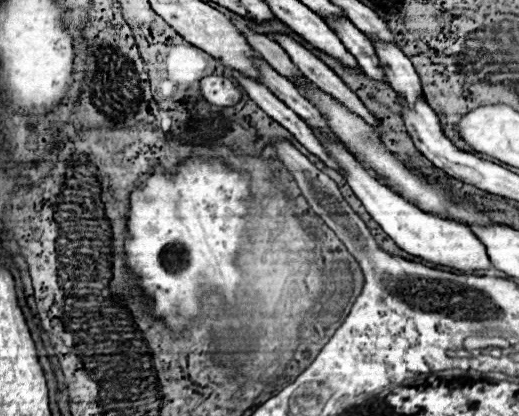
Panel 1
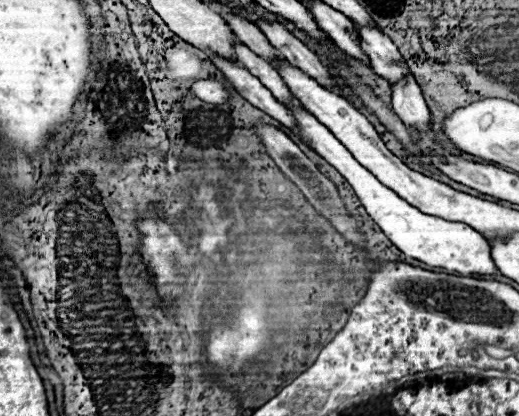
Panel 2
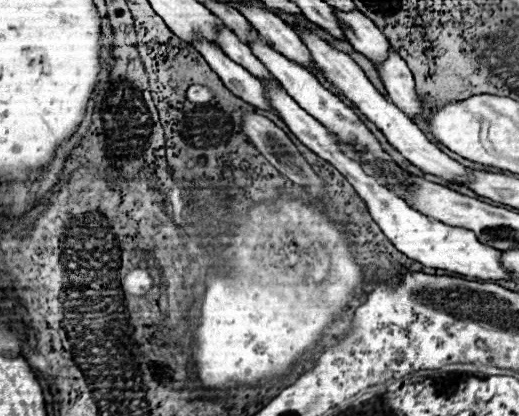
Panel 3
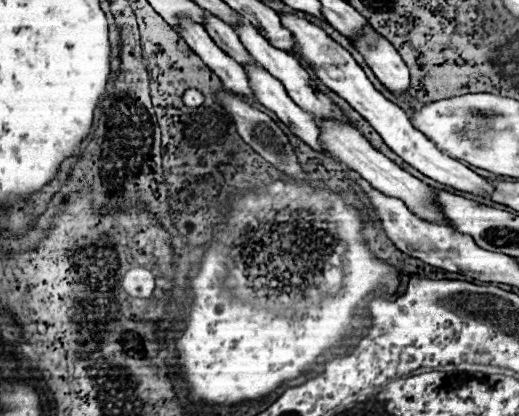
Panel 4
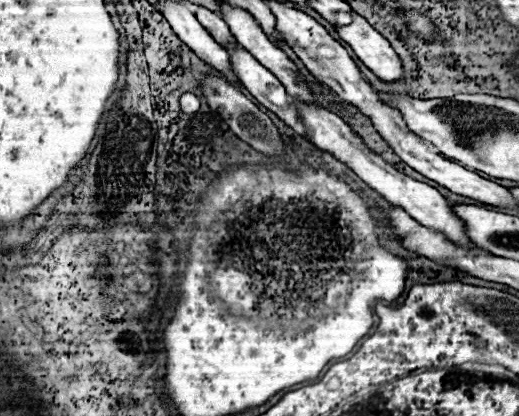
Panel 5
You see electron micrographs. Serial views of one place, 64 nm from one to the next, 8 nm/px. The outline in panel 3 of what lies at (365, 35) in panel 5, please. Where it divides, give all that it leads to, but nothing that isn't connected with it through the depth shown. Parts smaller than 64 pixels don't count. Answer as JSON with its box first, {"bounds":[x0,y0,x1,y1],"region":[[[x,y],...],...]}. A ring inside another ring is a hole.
{"bounds":[376,48,422,116],"region":[[[390,48],[386,60],[382,64],[378,64],[376,70],[388,90],[388,98],[408,116],[420,116],[422,108],[420,108],[420,100],[414,92],[412,72],[408,70],[406,62],[398,56],[398,52],[394,52]]]}

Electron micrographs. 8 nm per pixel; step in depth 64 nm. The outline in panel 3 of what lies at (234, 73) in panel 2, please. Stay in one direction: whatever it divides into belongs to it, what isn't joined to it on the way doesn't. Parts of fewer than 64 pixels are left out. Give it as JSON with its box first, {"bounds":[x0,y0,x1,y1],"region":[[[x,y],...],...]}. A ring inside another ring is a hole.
{"bounds":[190,40,272,110],"region":[[[192,40],[190,42],[208,62],[208,66],[220,76],[220,80],[224,82],[224,86],[236,94],[238,98],[242,98],[244,102],[262,108],[262,110],[272,110],[270,104],[264,98],[264,90],[262,84],[256,76],[252,76],[248,70],[244,70],[242,66],[238,66],[236,62],[232,62],[216,44],[208,42],[208,40]]]}

